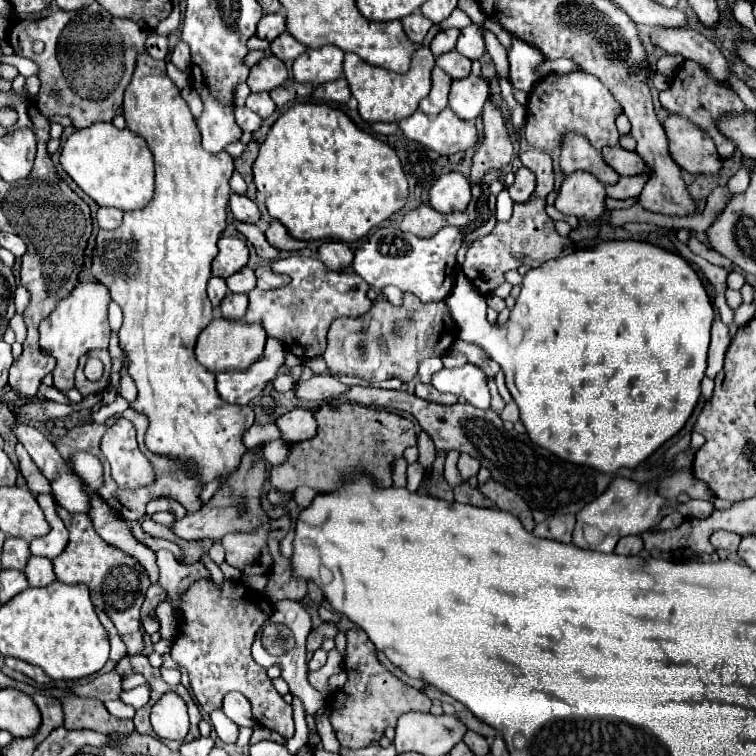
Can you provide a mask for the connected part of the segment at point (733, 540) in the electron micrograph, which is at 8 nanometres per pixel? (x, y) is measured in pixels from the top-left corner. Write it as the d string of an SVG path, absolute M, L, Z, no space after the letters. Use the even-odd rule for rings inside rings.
M716 531L716 533L712 533L712 537L710 537L710 543L718 549L726 549L726 551L736 551L738 549L738 543L740 543L740 535L736 535L736 533L728 533L728 531Z

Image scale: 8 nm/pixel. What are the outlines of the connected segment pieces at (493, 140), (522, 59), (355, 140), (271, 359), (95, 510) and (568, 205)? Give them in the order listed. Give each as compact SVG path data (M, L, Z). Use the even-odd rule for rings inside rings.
M486 101L482 111L484 123L484 141L480 143L478 151L472 157L470 169L470 185L484 185L484 175L494 169L504 169L514 157L514 145L508 135L508 123L502 111L492 103Z
M512 37L512 47L508 51L510 61L510 77L516 89L532 91L534 83L538 81L536 69L546 61L546 57L534 45Z
M298 103L276 119L254 161L254 183L266 197L270 217L282 221L288 233L302 241L338 239L352 243L402 209L408 199L408 181L396 151L360 131L340 109L316 103Z
M268 337L266 353L260 361L256 361L246 371L224 371L216 375L218 395L226 403L248 405L254 397L258 397L268 381L276 377L278 367L284 363L284 349L276 347L276 339Z
M96 495L92 499L92 509L90 509L88 515L94 521L94 529L100 533L100 537L106 543L130 553L134 559L138 559L146 567L152 583L158 581L158 565L156 565L154 551L148 549L144 543L140 543L132 535L132 531L126 525L126 521L118 513L112 513L112 509L108 507L106 501L102 501L102 497Z
M576 171L562 181L554 207L564 215L598 221L604 215L604 185L588 171Z

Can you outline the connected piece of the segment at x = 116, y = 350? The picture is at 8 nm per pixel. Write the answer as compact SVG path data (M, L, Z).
M112 333L112 339L110 339L110 347L108 347L108 351L110 351L110 357L112 357L112 359L120 359L120 361L122 361L124 369L128 367L128 359L126 359L124 351L122 351L120 345L118 345L118 335L116 335L116 333Z

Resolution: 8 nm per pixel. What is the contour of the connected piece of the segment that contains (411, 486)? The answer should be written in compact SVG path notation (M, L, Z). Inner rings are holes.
M412 463L412 465L408 465L406 479L408 479L408 483L406 483L406 489L408 489L408 491L416 491L416 489L420 487L422 479L424 479L424 469L422 469L418 463Z

